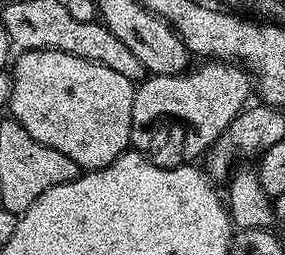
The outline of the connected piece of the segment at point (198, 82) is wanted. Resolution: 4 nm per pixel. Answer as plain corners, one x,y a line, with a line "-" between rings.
209,60
201,67
190,68
184,74
154,74
146,77
134,89
135,104
131,104
132,149
158,164
168,163
169,154
189,164
206,153
225,131
227,124
245,109
251,98
251,78
240,65

